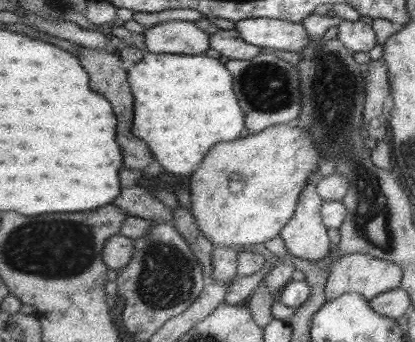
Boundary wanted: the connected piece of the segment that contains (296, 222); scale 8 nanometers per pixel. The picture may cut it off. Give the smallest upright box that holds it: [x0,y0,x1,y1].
[278,178,329,260]

